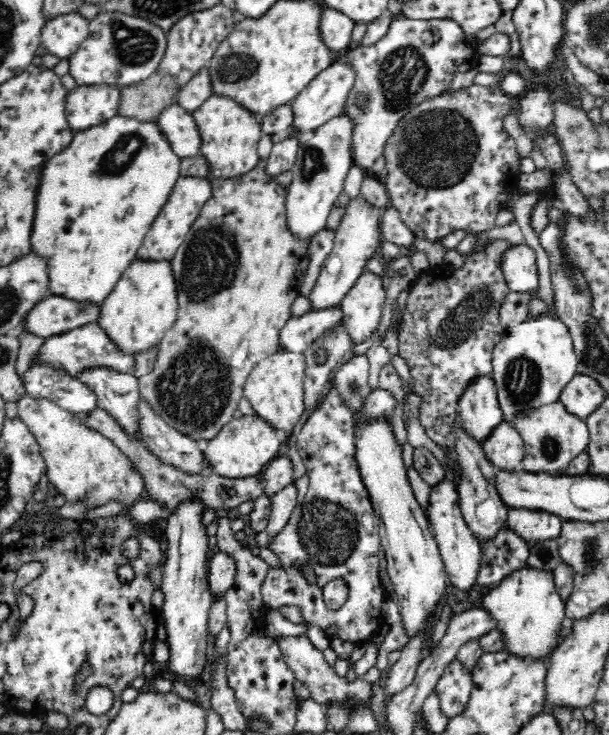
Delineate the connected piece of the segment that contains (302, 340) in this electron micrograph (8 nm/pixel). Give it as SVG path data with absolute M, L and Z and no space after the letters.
M340 305L312 309L301 315L293 315L281 330L280 345L288 351L304 353L312 343L326 332L344 325L344 311Z

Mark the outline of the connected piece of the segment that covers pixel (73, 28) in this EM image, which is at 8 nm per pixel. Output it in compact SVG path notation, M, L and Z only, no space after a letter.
M78 12L52 17L41 33L41 45L50 55L70 58L83 40L90 36L89 21Z

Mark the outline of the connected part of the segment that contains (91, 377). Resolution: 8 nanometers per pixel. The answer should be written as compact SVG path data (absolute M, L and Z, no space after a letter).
M102 365L86 367L78 371L76 377L97 393L98 407L104 408L110 412L110 415L114 415L118 419L118 423L122 423L126 427L128 433L134 433L134 435L139 436L137 428L135 428L137 425L137 418L135 418L137 408L135 406L137 405L136 401L140 398L138 378Z

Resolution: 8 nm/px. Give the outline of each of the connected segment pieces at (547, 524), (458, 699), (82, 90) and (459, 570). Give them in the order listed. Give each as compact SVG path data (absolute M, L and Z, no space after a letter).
M510 506L507 524L531 545L542 540L558 539L563 528L562 517L546 510Z
M455 658L445 666L433 693L438 697L442 712L450 718L463 711L472 687L468 667Z
M114 84L77 85L66 98L66 117L74 131L84 131L119 115L121 89Z
M447 476L442 480L442 483L432 488L425 512L431 523L434 539L439 545L438 548L446 567L447 578L452 582L452 586L465 592L470 590L476 584L475 578L480 566L480 551L482 551L481 542L472 533L466 519L464 519L455 479Z

